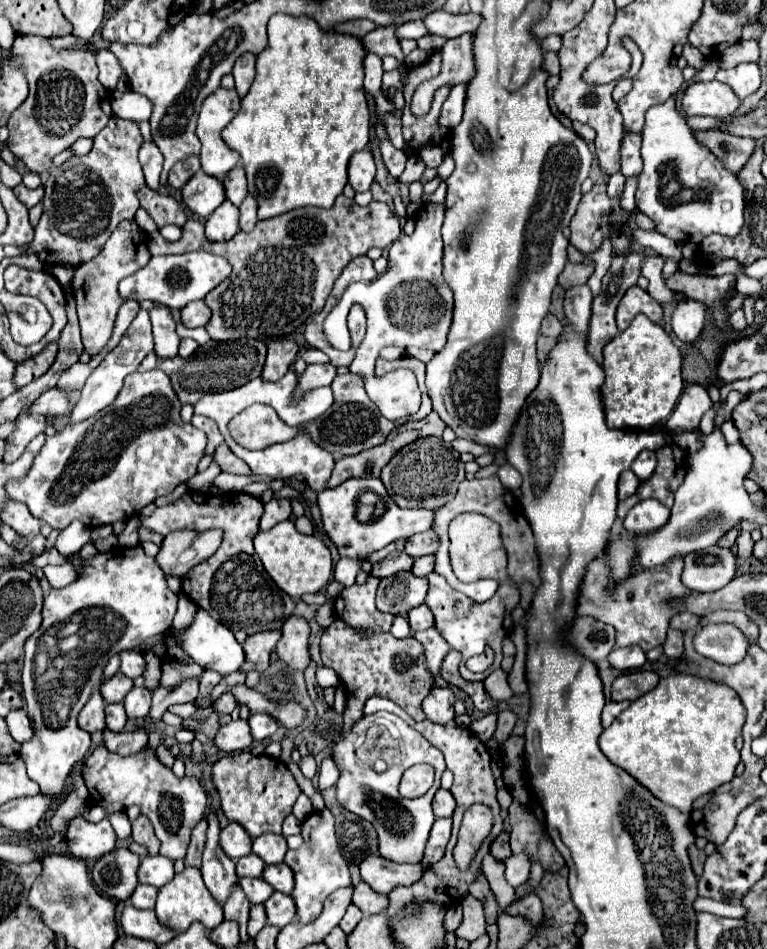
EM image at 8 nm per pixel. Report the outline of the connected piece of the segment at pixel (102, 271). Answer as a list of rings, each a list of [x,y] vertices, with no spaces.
[[[123,220],[113,230],[109,240],[105,242],[101,254],[95,260],[75,268],[71,288],[73,288],[73,298],[77,302],[77,314],[79,314],[81,336],[83,336],[83,350],[91,358],[97,356],[103,350],[103,346],[109,342],[111,332],[115,328],[117,312],[119,312],[121,304],[125,302],[125,298],[119,294],[119,288],[117,288],[119,280],[129,276],[131,272],[143,268],[149,260],[151,260],[151,252],[147,248],[143,234],[139,232],[139,226],[133,220]]]

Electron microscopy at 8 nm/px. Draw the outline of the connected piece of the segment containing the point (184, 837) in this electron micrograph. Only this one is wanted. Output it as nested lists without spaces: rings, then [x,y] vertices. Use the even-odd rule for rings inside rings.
[[[97,746],[83,764],[83,780],[89,790],[89,806],[101,806],[107,814],[123,812],[131,806],[139,806],[141,814],[147,816],[155,828],[157,838],[161,840],[161,854],[177,860],[183,858],[189,846],[191,830],[205,814],[207,808],[207,794],[195,776],[183,776],[177,778],[171,768],[163,766],[151,746],[145,746],[141,752],[131,756],[119,756],[115,752],[109,752],[105,746]],[[163,798],[175,798],[181,812],[181,826],[179,830],[171,830],[161,814],[161,802]]]

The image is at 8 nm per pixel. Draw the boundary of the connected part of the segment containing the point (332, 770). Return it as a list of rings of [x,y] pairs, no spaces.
[[[323,760],[321,766],[319,766],[319,784],[317,784],[317,790],[323,792],[325,788],[335,786],[337,780],[339,780],[339,768],[337,768],[337,764],[331,766],[331,764],[327,764],[327,762]]]

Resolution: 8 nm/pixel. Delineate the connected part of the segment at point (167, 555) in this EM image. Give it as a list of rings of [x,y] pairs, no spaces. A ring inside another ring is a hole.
[[[177,530],[165,536],[155,562],[167,576],[183,578],[195,564],[207,560],[219,548],[219,544],[221,544],[219,530],[207,532]]]

